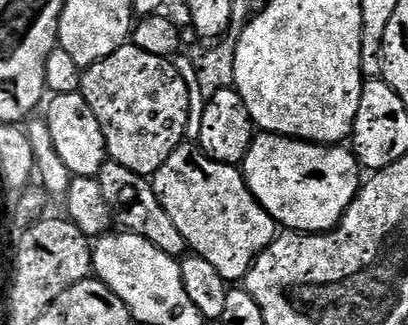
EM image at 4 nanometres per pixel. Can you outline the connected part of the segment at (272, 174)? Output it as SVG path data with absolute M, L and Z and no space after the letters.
M264 132L254 137L243 163L243 173L258 204L286 231L298 234L334 230L363 185L363 167L352 149Z

